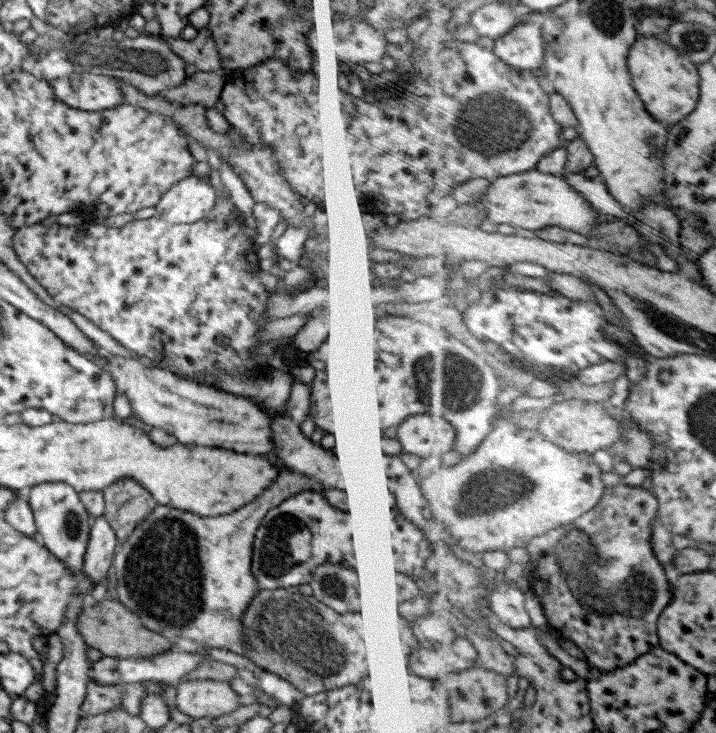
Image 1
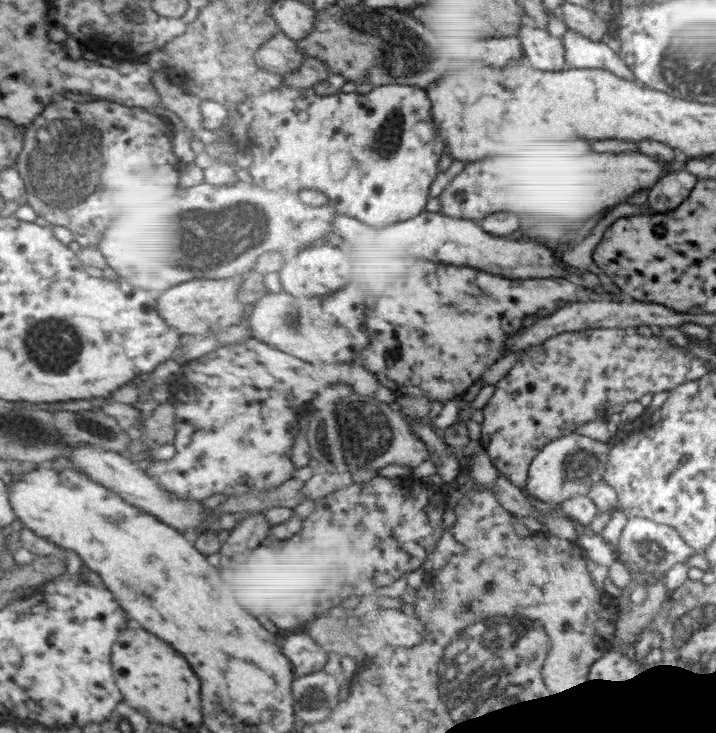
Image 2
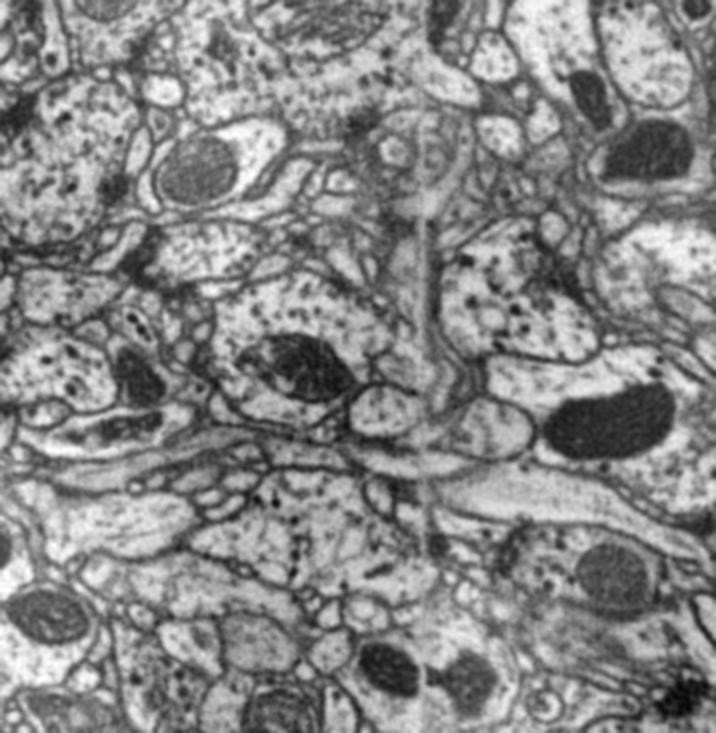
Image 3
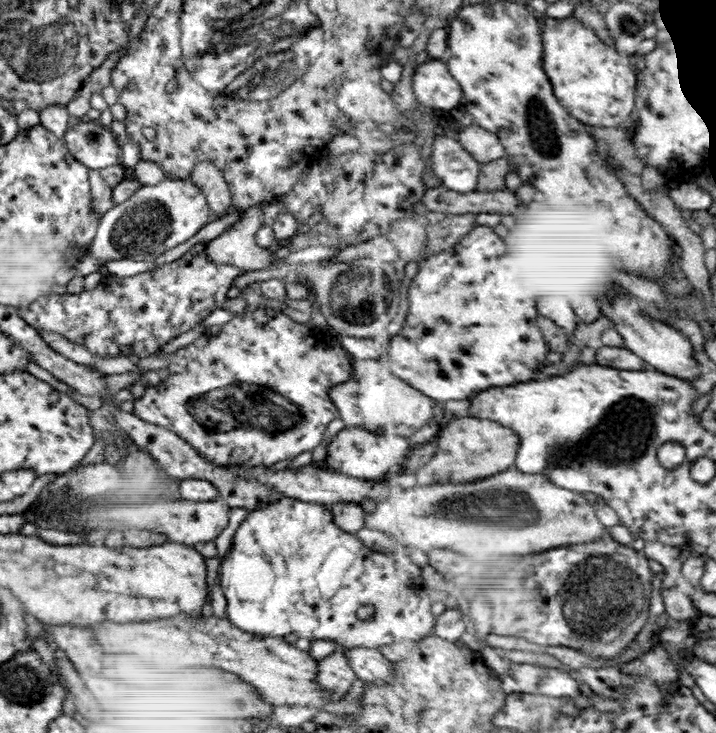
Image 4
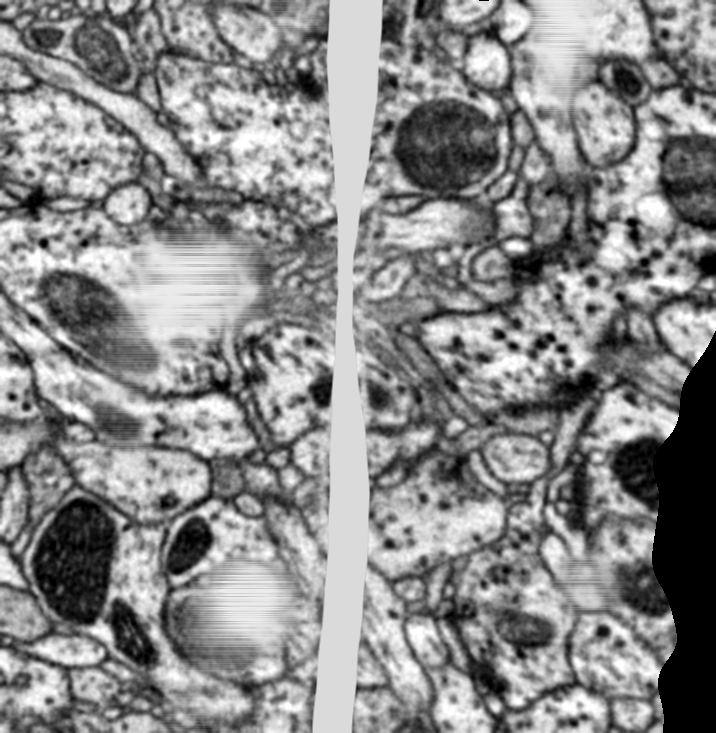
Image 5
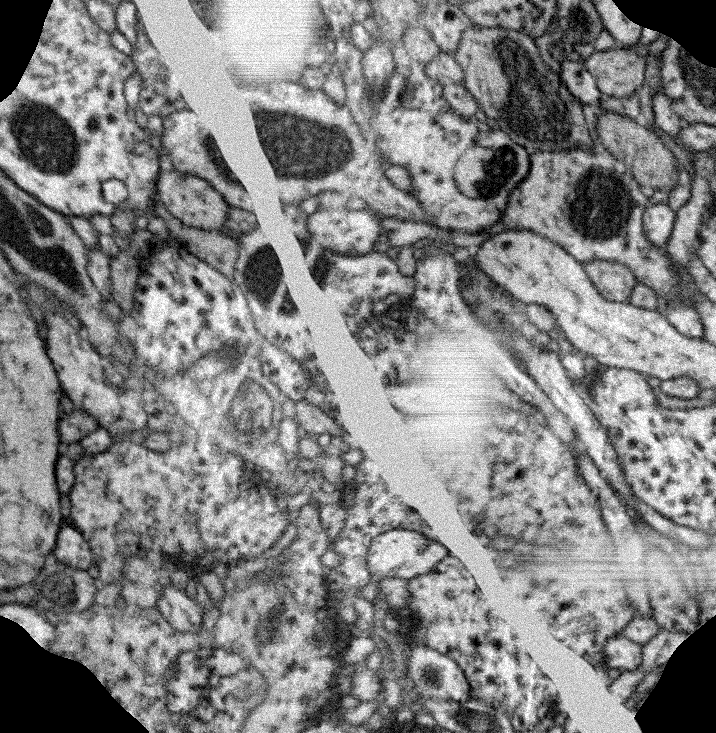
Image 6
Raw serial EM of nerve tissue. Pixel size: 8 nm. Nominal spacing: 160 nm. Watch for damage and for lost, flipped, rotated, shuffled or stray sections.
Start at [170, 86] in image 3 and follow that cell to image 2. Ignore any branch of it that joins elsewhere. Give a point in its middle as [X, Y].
[655, 546]

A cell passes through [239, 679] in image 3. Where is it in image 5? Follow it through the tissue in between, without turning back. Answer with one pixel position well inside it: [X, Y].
[93, 685]

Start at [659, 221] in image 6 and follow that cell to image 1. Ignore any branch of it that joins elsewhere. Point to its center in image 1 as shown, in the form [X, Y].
[99, 554]

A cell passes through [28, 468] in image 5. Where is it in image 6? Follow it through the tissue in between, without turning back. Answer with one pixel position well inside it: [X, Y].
[615, 281]

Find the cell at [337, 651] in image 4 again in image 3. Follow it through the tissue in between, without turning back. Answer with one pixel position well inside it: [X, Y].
[325, 654]

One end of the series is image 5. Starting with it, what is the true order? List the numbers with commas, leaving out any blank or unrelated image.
5, 1, 6, 2, 4, 3

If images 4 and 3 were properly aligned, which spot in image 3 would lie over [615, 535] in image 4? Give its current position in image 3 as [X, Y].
[638, 521]

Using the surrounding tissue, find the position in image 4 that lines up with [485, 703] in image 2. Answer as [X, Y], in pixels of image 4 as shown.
[266, 10]

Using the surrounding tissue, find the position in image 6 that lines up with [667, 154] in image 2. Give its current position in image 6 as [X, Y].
[701, 355]

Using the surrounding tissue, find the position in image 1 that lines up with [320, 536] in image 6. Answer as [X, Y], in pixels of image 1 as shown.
[264, 182]

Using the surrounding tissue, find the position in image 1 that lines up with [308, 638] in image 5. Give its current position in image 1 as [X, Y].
[441, 626]

